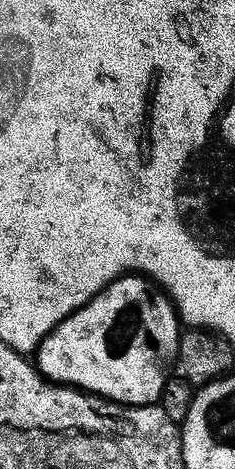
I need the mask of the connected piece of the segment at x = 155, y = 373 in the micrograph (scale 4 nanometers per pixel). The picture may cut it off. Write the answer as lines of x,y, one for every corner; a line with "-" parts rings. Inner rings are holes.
132,272
124,274
122,278
114,278
104,290
97,292
97,296
90,298
81,308
77,308
69,316
65,316
65,320
58,322
58,324
43,337
43,343
41,343
39,349
34,351
33,361
43,377
48,378
50,382
54,382
60,386
74,386
76,390
85,390
89,394
98,394
101,398
107,398
110,402
119,402
123,406
149,406
158,403
159,394
163,391
165,381
163,369
165,369
170,362
172,365
172,363
176,361
179,352
180,333
181,323
174,302
172,302
150,278
143,277
142,273

